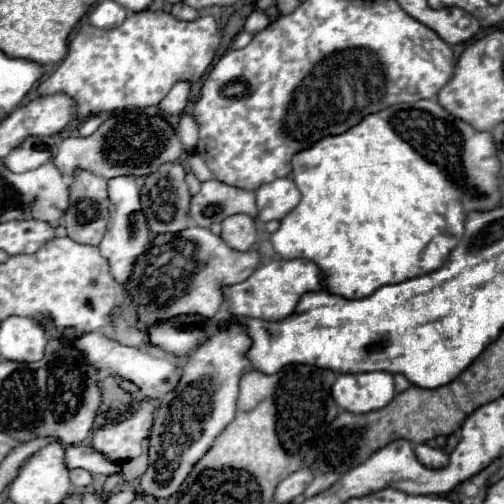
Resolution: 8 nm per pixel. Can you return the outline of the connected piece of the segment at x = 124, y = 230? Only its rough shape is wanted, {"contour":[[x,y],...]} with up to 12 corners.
{"contour":[[135,178],[109,180],[99,252],[127,290],[149,226]]}

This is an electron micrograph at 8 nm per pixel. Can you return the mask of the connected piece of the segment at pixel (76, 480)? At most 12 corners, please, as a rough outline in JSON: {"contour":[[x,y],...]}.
{"contour":[[83,468],[71,472],[71,482],[77,488],[91,484],[91,474]]}

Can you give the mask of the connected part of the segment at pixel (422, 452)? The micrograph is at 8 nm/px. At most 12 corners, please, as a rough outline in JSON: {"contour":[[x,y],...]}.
{"contour":[[427,444],[415,446],[419,462],[427,468],[443,468],[449,456]]}

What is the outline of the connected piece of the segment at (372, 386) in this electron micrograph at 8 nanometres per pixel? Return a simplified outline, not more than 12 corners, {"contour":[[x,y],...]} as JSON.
{"contour":[[341,374],[333,400],[363,414],[395,396],[395,374]]}

